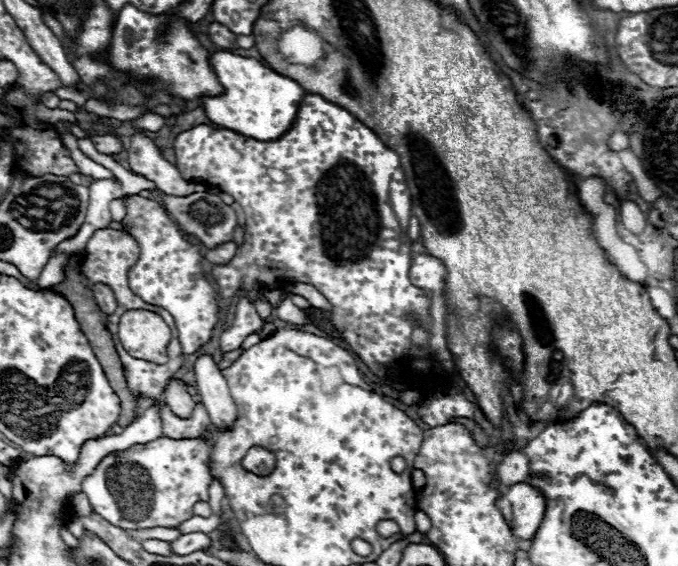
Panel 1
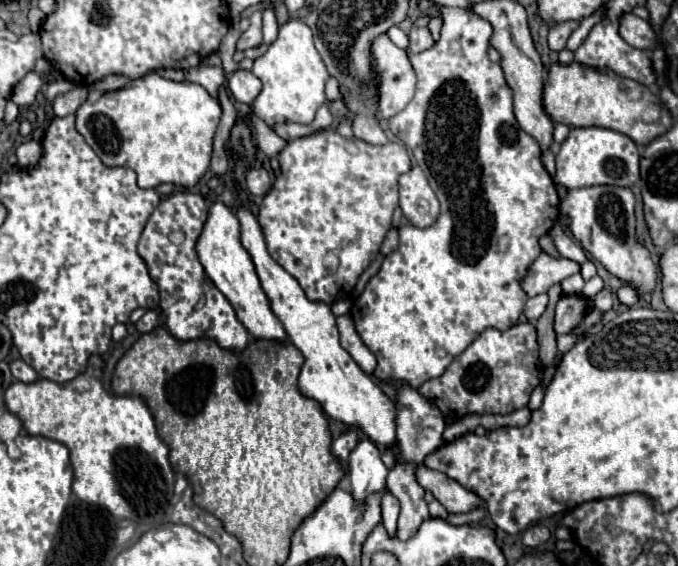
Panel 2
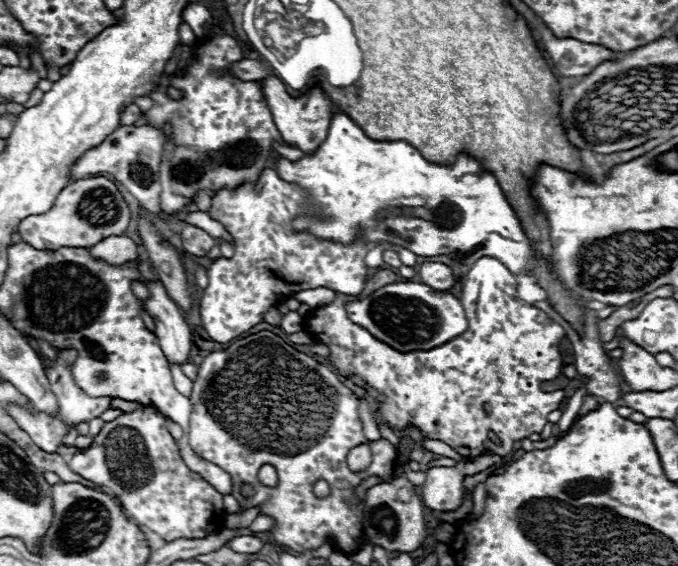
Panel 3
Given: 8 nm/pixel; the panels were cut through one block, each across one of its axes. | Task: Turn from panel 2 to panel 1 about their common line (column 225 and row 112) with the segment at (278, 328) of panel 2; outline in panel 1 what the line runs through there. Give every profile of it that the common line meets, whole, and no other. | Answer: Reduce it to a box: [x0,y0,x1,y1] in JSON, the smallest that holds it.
[200,50,304,142]

